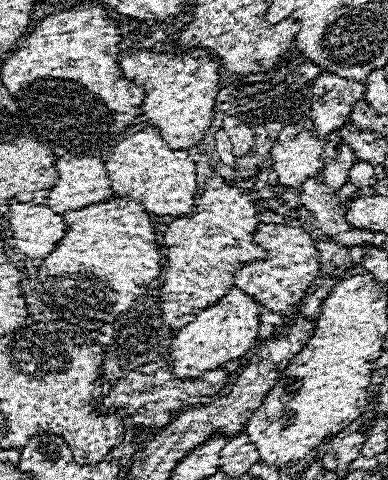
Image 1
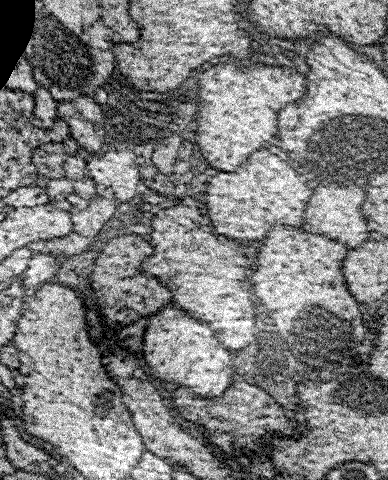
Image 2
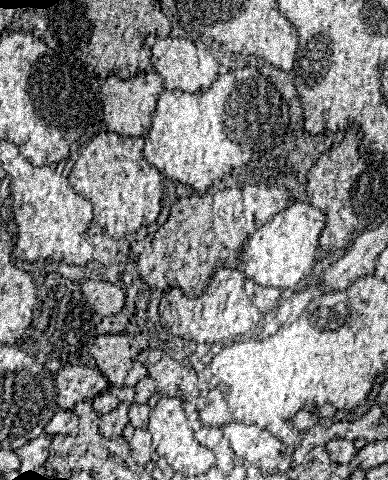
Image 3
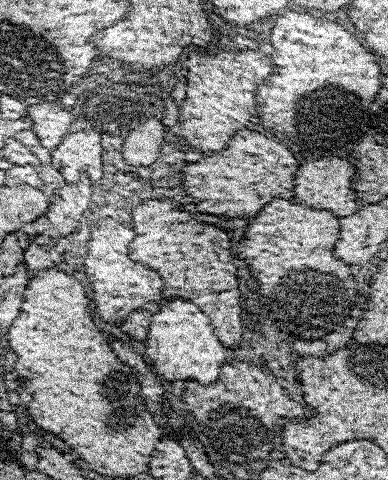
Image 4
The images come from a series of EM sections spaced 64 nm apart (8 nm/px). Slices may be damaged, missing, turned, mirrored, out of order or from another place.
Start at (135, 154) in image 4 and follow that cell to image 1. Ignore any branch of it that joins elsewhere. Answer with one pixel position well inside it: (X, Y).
(241, 139)

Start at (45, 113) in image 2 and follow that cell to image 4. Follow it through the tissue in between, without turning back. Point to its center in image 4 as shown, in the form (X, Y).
(11, 109)

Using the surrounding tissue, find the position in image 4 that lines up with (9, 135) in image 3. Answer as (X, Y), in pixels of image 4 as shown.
(275, 68)

